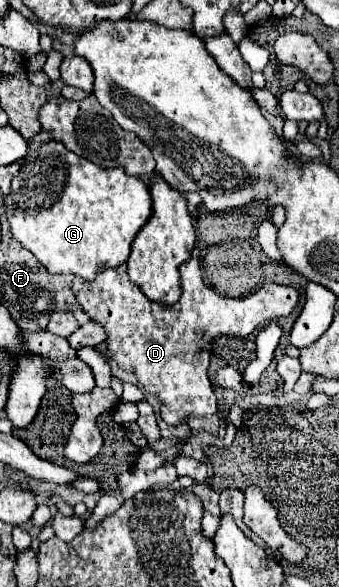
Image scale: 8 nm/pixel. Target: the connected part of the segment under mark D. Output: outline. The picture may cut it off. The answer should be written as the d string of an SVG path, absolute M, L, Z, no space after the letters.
M188 260L180 266L182 274L182 298L174 306L162 306L150 302L128 278L126 264L116 268L106 268L104 272L96 274L94 280L76 278L72 284L72 290L80 302L80 306L86 310L86 314L102 324L108 332L108 354L112 360L118 362L120 370L134 368L138 380L144 384L146 394L158 396L162 400L162 420L164 422L184 422L190 416L212 416L216 413L216 394L212 390L210 378L208 378L208 358L210 358L210 344L212 338L218 334L236 334L236 336L248 336L258 326L268 324L276 318L288 316L294 306L298 304L298 290L292 286L280 286L274 282L262 284L256 292L250 292L248 296L220 296L216 288L208 288L200 260Z

